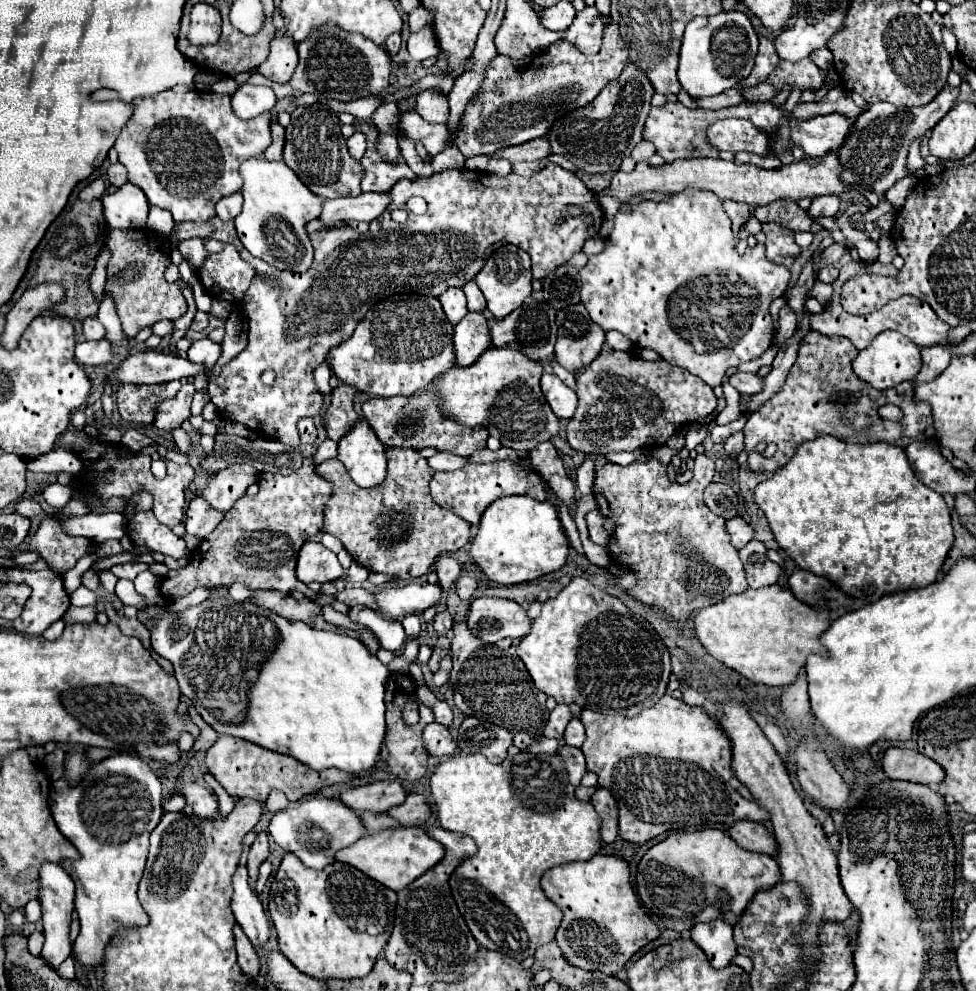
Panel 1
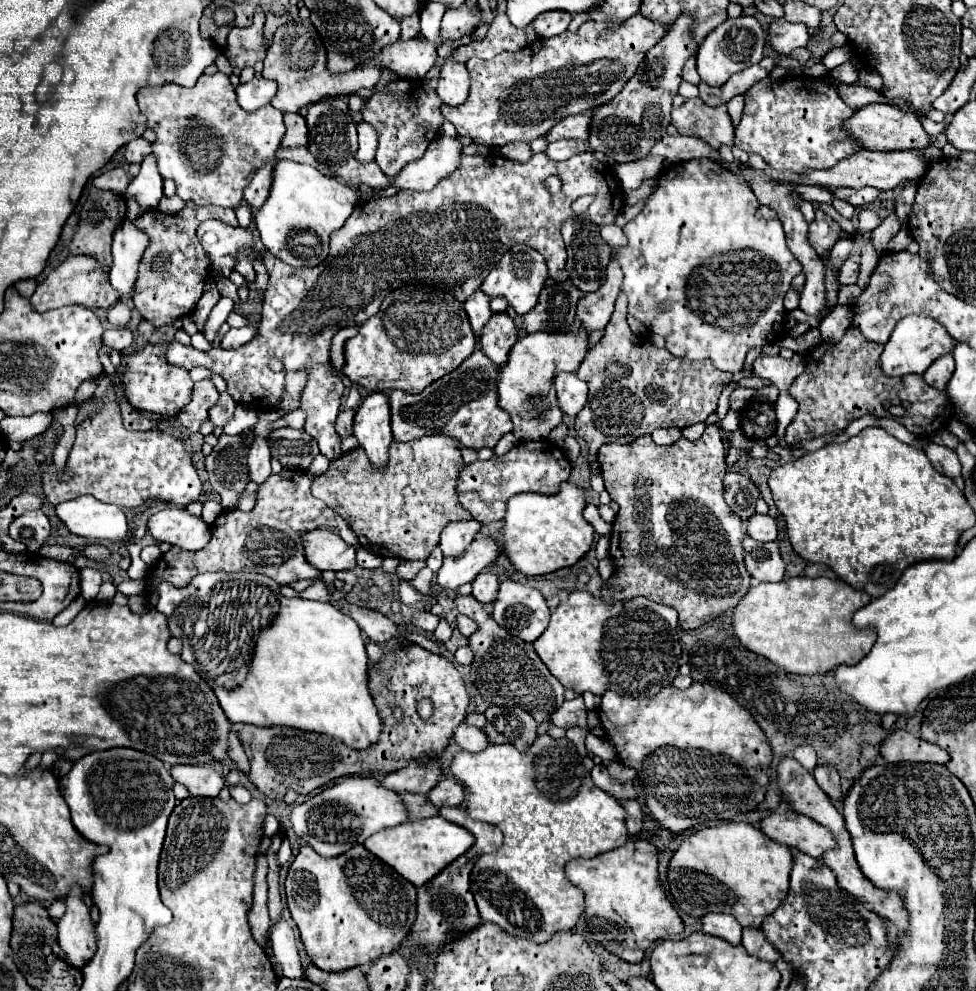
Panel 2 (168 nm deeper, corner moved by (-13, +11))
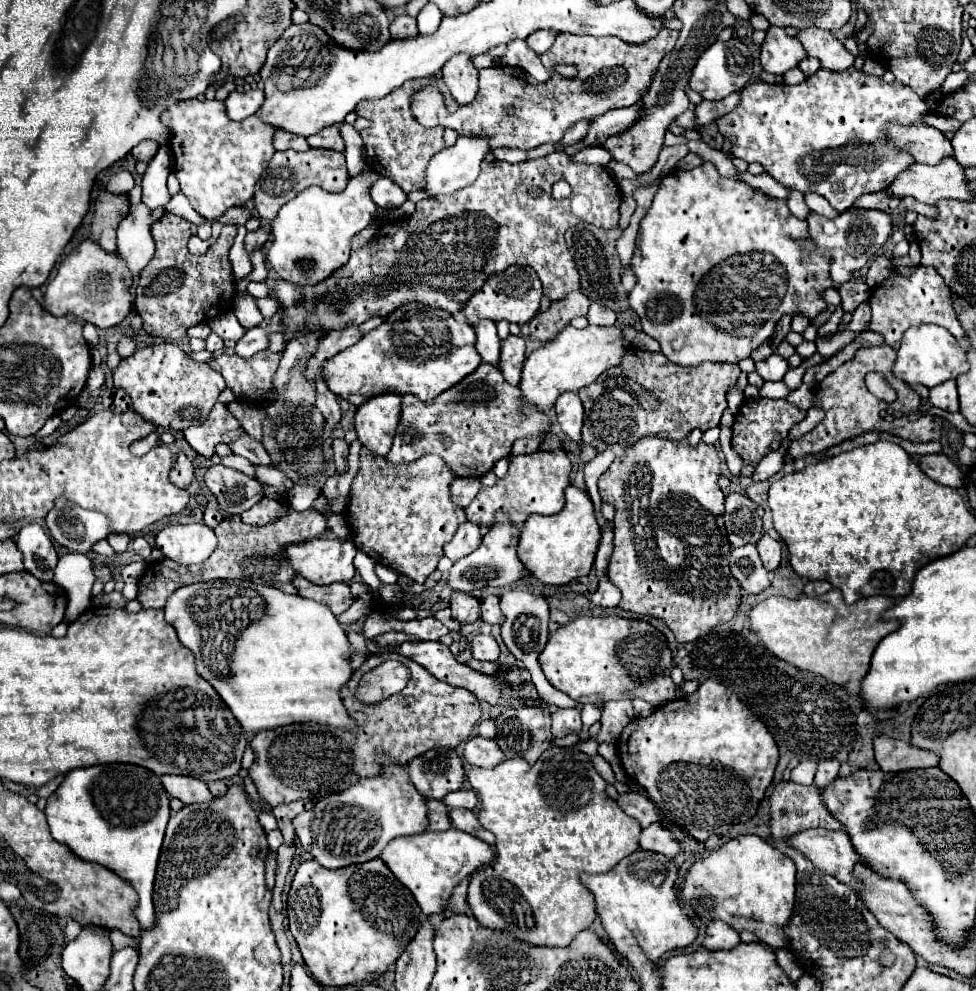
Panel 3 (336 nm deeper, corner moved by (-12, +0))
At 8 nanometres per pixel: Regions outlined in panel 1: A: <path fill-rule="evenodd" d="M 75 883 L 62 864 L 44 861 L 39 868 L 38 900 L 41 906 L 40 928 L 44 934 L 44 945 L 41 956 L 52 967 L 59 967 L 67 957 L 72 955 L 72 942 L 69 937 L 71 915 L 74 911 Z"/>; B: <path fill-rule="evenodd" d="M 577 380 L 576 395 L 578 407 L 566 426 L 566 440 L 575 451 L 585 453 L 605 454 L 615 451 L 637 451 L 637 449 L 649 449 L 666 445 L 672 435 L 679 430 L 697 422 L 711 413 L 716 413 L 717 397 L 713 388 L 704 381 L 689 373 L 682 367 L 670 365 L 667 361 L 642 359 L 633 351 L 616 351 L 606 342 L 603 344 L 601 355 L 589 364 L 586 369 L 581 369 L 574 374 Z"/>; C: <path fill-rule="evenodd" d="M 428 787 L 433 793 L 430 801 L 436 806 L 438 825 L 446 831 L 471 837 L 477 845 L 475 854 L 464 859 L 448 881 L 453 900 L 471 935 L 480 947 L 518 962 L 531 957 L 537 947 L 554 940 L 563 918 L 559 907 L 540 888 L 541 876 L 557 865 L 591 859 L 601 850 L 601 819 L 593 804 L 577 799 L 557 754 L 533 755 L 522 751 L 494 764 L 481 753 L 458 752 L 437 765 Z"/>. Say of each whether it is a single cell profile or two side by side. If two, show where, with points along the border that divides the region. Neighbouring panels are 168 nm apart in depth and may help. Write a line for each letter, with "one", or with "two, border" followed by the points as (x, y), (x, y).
A: one
B: one
C: one

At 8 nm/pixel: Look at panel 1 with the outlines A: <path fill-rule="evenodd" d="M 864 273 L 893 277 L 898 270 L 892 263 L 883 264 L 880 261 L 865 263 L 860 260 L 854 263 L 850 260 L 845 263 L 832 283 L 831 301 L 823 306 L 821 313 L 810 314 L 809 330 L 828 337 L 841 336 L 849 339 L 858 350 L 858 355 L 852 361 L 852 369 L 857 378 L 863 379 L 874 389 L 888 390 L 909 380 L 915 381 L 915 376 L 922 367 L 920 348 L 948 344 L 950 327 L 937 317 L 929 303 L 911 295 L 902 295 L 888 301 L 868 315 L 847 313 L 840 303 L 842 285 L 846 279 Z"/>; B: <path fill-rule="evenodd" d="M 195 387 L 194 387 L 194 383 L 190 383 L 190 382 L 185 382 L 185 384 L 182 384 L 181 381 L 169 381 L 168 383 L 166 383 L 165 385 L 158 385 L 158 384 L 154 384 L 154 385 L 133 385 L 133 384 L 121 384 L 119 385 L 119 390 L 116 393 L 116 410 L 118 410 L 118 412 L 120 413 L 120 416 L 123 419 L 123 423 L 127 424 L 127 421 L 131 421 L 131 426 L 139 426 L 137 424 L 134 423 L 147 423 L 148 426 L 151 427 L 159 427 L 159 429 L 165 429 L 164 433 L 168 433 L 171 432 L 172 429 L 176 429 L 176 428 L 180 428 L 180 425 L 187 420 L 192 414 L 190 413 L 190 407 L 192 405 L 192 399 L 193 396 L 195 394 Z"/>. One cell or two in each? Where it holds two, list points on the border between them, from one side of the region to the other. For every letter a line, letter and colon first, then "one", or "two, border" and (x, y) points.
A: two, border (920, 347), (897, 330), (887, 329), (882, 330), (867, 346), (858, 350)
B: two, border (182, 384), (172, 397), (163, 398), (156, 404), (151, 425)

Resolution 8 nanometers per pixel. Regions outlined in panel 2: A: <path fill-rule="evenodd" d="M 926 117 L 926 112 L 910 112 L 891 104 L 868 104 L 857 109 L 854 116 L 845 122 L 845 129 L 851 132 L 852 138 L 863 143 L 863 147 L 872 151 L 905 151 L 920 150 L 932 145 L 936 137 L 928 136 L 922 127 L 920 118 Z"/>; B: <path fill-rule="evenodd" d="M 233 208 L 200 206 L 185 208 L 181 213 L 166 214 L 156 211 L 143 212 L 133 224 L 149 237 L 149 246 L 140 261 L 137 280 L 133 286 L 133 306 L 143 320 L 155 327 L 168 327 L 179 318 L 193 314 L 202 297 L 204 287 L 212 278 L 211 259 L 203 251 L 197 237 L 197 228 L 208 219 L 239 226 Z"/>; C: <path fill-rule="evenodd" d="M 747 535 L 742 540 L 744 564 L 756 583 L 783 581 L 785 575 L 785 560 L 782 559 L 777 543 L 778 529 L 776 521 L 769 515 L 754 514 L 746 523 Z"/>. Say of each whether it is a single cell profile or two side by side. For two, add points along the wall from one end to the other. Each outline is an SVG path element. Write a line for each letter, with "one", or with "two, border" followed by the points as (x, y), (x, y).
A: one
B: one
C: two, border (747, 535), (749, 534), (758, 541), (776, 541)

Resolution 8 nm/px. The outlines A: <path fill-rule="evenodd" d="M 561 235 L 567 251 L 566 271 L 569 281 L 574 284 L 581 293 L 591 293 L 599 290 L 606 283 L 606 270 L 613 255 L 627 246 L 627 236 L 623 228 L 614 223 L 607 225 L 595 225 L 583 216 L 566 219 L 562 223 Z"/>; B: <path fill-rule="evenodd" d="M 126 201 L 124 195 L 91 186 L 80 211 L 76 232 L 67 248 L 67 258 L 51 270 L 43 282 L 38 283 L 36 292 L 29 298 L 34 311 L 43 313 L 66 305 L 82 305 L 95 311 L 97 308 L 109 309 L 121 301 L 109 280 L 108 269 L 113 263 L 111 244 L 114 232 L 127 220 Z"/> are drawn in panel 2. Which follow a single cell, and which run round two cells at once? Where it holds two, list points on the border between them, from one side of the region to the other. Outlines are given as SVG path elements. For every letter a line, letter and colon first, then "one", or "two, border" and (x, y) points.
A: two, border (600, 226), (599, 234), (609, 245), (613, 254)
B: two, border (68, 254), (90, 254), (104, 270), (107, 270)

